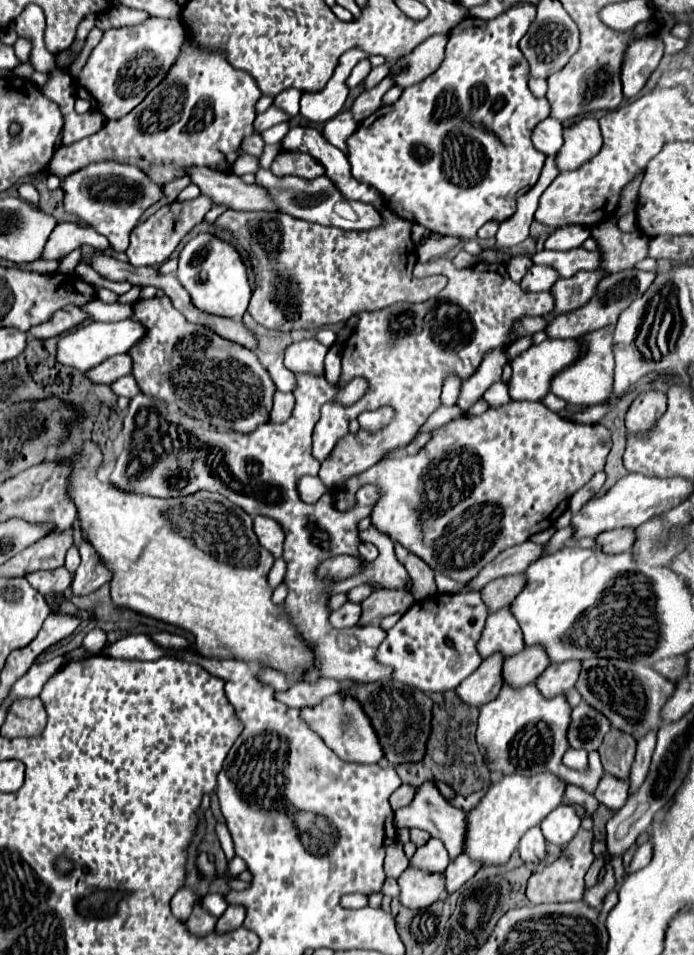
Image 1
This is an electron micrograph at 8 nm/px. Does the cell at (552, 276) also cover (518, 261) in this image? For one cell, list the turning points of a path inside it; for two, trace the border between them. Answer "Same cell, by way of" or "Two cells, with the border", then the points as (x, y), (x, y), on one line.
Two cells, with the border (520, 283), (521, 280), (525, 277), (525, 274), (529, 271), (529, 268), (531, 268), (531, 266), (534, 265)

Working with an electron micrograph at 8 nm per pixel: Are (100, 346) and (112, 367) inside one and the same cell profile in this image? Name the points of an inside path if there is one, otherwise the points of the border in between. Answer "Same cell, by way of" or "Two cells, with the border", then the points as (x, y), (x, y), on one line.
Two cells, with the border (86, 372), (91, 370), (91, 368), (95, 368), (95, 366), (104, 362), (107, 358), (129, 353)

